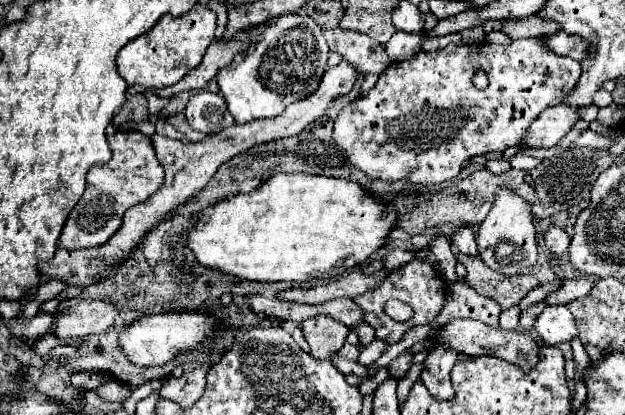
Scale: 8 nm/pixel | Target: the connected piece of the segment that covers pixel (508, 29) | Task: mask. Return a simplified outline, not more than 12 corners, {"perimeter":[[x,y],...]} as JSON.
{"perimeter":[[529,16],[505,20],[501,30],[507,36],[533,38],[559,30],[555,22]]}

